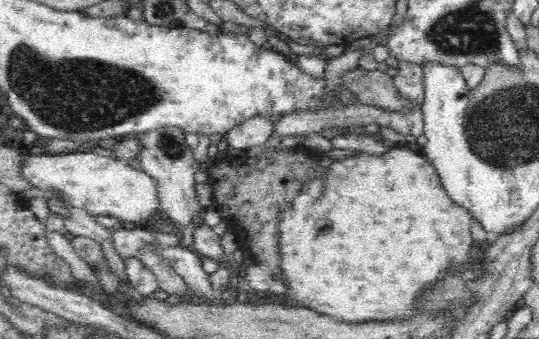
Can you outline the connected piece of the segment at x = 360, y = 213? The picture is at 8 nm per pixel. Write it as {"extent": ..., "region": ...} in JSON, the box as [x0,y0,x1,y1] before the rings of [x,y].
{"extent":[280,145,474,323],"region":[[[404,145],[391,148],[383,154],[358,153],[345,159],[334,161],[329,167],[329,173],[325,177],[319,177],[317,181],[309,182],[305,189],[295,197],[294,207],[285,213],[280,221],[280,253],[281,265],[284,268],[286,277],[283,284],[287,286],[288,297],[283,297],[285,303],[305,306],[317,310],[320,314],[331,316],[338,321],[367,323],[369,321],[410,321],[413,317],[420,316],[424,312],[424,305],[421,301],[427,291],[433,287],[441,287],[441,281],[447,279],[447,275],[453,273],[466,274],[470,264],[474,262],[471,258],[471,237],[470,214],[459,205],[454,205],[446,189],[442,186],[439,174],[435,166],[426,156],[413,152]]]}

